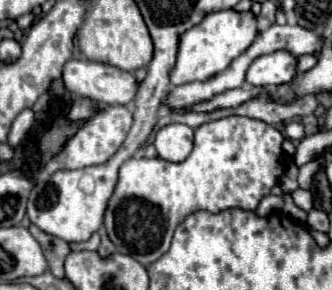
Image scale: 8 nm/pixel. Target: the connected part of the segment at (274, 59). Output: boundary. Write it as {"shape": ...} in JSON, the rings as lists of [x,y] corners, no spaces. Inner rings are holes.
{"shape":[[[276,50],[266,56],[258,56],[248,72],[246,80],[254,86],[280,86],[290,84],[296,76],[298,58],[288,50]]]}

